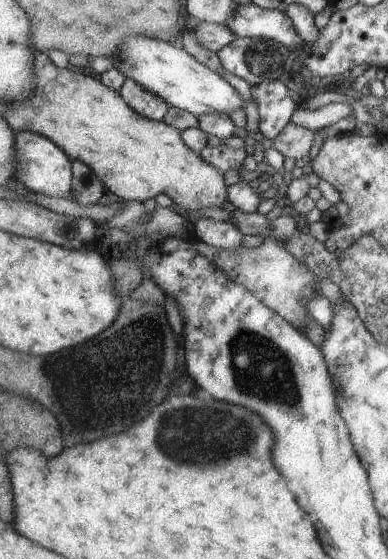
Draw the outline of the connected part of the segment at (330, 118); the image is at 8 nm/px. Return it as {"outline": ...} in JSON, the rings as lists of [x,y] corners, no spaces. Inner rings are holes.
{"outline":[[[329,103],[317,111],[309,109],[298,109],[293,116],[292,122],[302,125],[312,130],[318,131],[324,127],[340,122],[344,118],[350,119],[352,115],[360,114],[358,109],[350,108],[346,103]]]}

